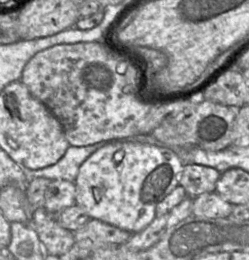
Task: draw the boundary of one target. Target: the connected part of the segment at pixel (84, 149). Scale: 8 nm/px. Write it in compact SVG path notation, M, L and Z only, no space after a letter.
M98 142L87 146L69 146L65 154L60 160L50 166L32 170L25 166L21 166L23 173L28 178L28 183L31 179L44 177L51 180L64 179L75 182L82 163L96 150L102 147L107 142Z

